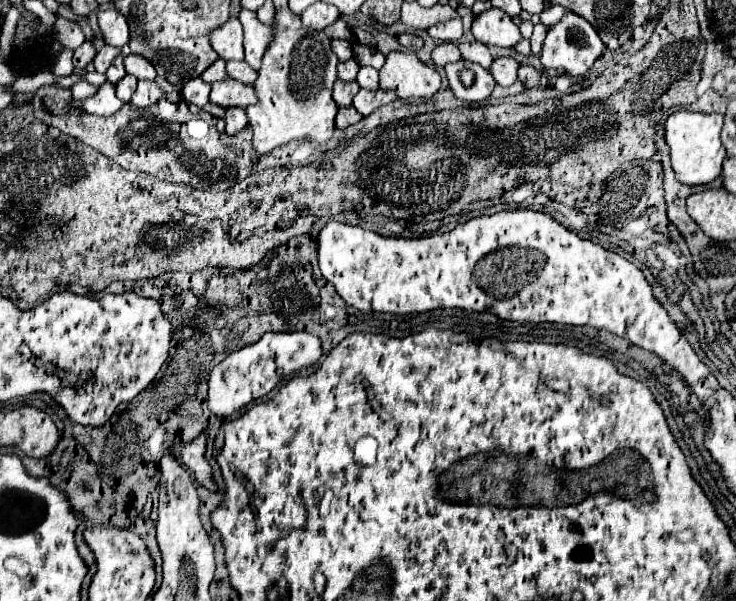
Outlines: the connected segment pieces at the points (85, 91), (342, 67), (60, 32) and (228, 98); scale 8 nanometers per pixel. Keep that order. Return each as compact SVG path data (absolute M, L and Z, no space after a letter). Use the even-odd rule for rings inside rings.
M79 81L77 85L71 87L71 91L73 91L73 99L75 99L75 101L85 101L87 97L91 97L91 95L97 93L95 85L91 85L91 83L87 83L87 81Z
M349 59L349 61L343 61L339 63L339 79L341 81L355 81L357 77L357 71L359 71L359 65L355 59Z
M57 17L55 25L53 25L53 35L67 49L77 49L85 41L85 35L79 29L79 25L69 19L63 19L63 17Z
M225 77L223 81L213 83L211 101L229 109L229 107L249 107L259 99L251 85L245 85L233 77Z

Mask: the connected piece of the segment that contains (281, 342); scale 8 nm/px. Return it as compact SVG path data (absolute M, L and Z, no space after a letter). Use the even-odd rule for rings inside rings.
M297 331L297 333L267 333L257 343L247 345L231 355L227 355L209 375L209 409L215 417L227 417L245 405L267 395L283 377L303 367L317 363L321 357L321 341L317 335Z

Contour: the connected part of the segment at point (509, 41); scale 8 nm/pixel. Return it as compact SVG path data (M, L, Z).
M491 7L483 13L479 13L473 21L471 31L473 31L475 39L485 45L513 47L517 41L521 41L519 27L513 23L513 19L505 11L497 9L497 7Z

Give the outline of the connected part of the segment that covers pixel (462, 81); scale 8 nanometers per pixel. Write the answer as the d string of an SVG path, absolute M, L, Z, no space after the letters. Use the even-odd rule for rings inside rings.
M461 59L457 63L447 63L445 71L449 79L449 89L461 101L475 101L475 103L483 101L491 95L493 87L497 85L489 69L471 63L467 59Z

